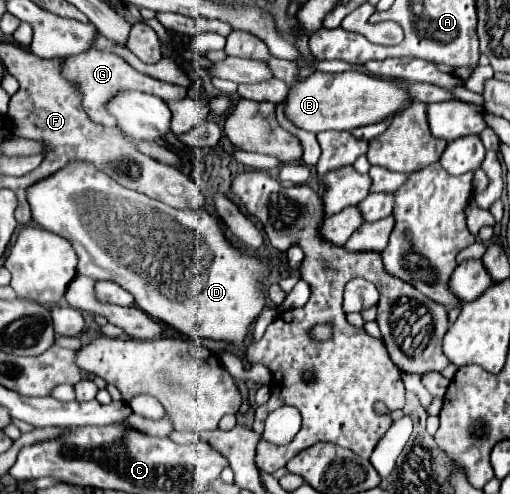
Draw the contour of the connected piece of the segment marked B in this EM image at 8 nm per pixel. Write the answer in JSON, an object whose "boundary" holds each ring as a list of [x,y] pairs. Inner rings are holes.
{"boundary":[[[313,72],[309,78],[299,82],[287,96],[285,114],[295,126],[321,132],[321,130],[353,130],[359,126],[383,122],[393,118],[395,114],[403,112],[413,98],[405,88],[403,78],[385,78],[385,76],[371,76],[365,72],[341,72],[341,74],[323,74]]]}

